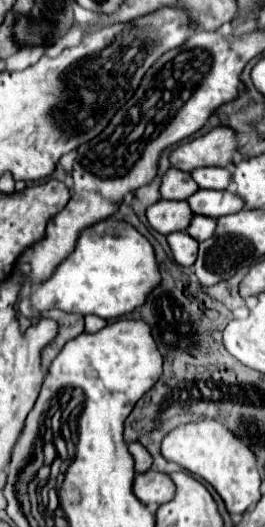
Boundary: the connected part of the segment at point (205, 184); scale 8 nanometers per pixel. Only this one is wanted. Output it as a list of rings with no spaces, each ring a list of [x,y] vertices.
[[[200,167],[190,171],[190,175],[200,189],[226,189],[232,173],[228,167]]]

